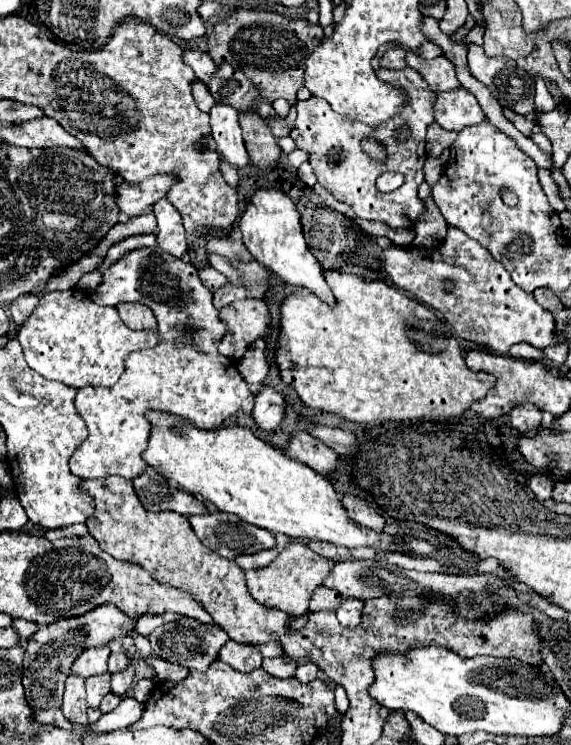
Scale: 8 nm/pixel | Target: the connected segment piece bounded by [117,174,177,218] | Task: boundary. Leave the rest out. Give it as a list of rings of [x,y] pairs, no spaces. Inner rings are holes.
[[[159,174],[159,176],[147,178],[145,182],[135,182],[135,184],[121,182],[117,186],[117,192],[119,192],[117,204],[121,208],[121,214],[129,218],[145,214],[157,200],[165,198],[173,182],[177,182],[177,178],[173,178],[171,174]]]

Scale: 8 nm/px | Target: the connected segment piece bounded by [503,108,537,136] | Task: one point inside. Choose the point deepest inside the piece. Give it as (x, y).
(525, 125)

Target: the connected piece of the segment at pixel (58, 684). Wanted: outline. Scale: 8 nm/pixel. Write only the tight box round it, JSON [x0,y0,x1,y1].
[23,604,135,728]

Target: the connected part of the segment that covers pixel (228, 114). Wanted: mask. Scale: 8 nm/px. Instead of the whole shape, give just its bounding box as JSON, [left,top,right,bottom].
[209,102,249,168]

